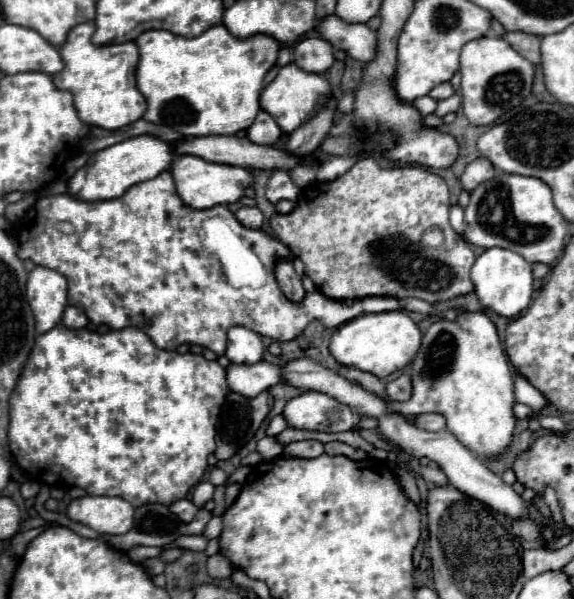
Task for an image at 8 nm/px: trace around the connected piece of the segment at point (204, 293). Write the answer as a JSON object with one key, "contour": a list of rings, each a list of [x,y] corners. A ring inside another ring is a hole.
{"contour":[[[164,170],[152,180],[130,186],[124,196],[114,200],[82,202],[68,194],[46,196],[40,198],[16,226],[18,256],[22,260],[30,258],[38,266],[46,266],[64,274],[68,280],[68,304],[82,308],[90,322],[102,322],[112,330],[122,330],[128,326],[140,328],[162,350],[176,350],[180,344],[198,344],[222,356],[226,352],[226,330],[230,326],[244,326],[272,340],[294,340],[312,320],[322,320],[326,328],[338,328],[360,314],[404,310],[404,304],[398,298],[372,296],[346,306],[344,302],[330,300],[320,292],[308,292],[298,304],[288,300],[274,280],[274,262],[276,258],[294,260],[294,256],[286,246],[282,246],[282,242],[262,230],[258,230],[258,234],[250,234],[250,238],[254,238],[254,252],[264,264],[268,282],[258,290],[234,290],[232,286],[226,286],[218,260],[202,258],[202,250],[198,250],[198,238],[202,238],[202,226],[198,226],[198,222],[202,222],[206,214],[222,214],[226,222],[234,222],[234,214],[226,206],[212,206],[205,210],[186,206],[174,188],[170,170]]]}

